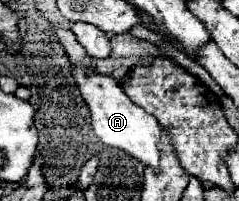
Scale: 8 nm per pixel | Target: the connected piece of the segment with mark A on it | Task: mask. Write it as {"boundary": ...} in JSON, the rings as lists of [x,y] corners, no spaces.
{"boundary":[[[73,64],[73,76],[77,80],[81,96],[85,98],[85,102],[91,110],[91,124],[93,124],[93,130],[99,136],[99,140],[111,148],[119,148],[119,150],[131,154],[143,166],[151,166],[153,170],[159,170],[161,152],[157,148],[157,142],[163,134],[163,128],[157,122],[157,118],[153,118],[151,114],[141,110],[137,104],[133,104],[115,78],[97,74],[93,70],[93,66],[85,74],[85,70],[81,66]]]}

